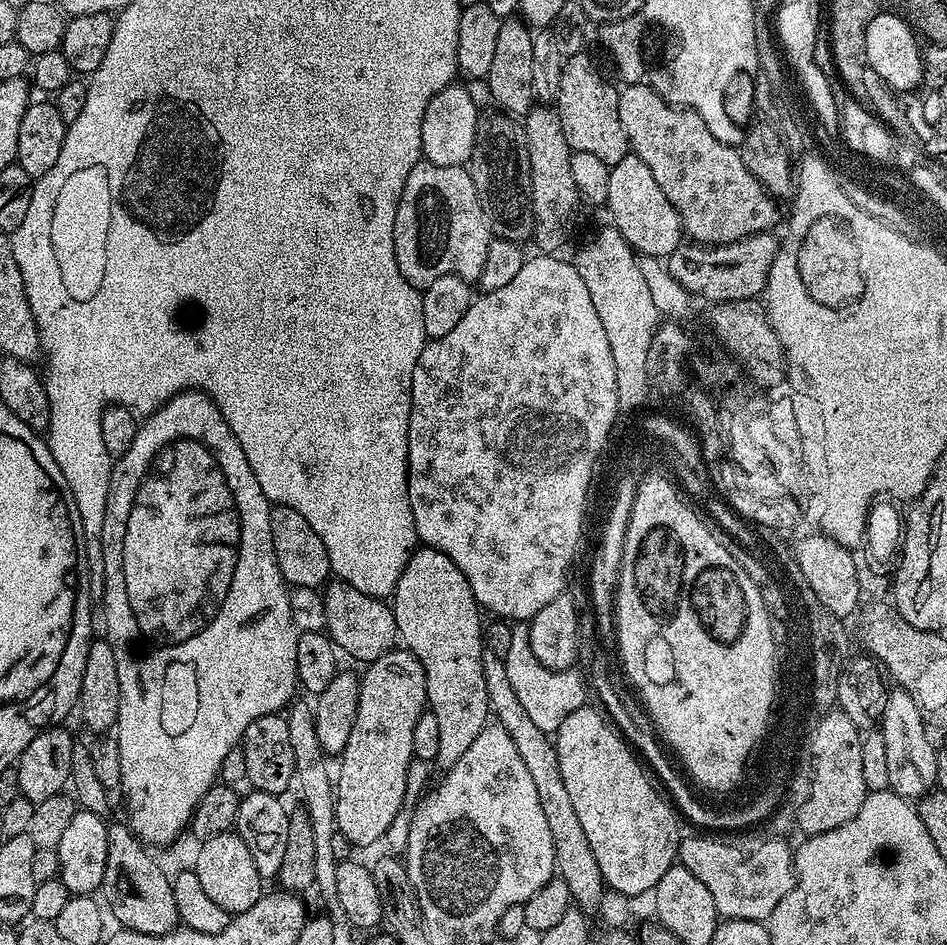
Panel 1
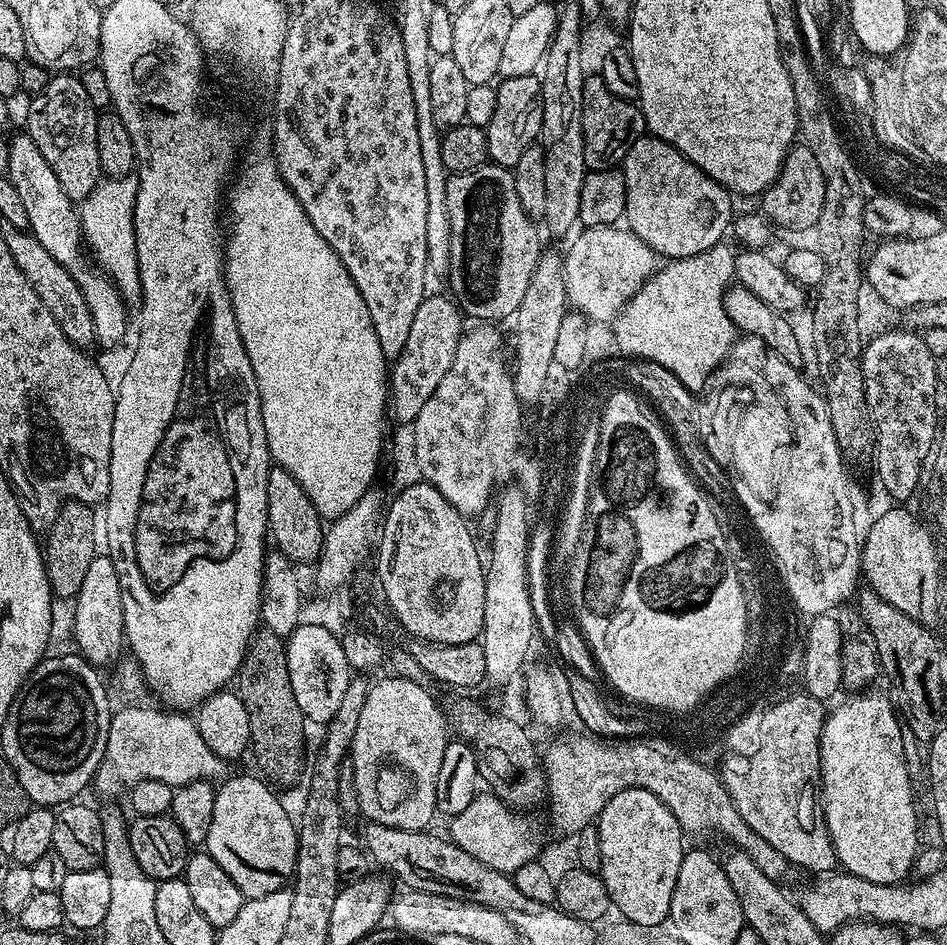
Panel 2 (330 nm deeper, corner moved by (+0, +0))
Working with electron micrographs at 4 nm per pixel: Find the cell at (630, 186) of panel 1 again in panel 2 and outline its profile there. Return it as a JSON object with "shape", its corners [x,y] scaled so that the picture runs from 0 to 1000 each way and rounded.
{"shape":[[[678,143],[665,154],[657,181],[661,193],[661,240],[691,263],[694,272],[723,275],[766,253],[765,244],[770,244],[775,233],[774,208],[712,154],[691,143]]]}

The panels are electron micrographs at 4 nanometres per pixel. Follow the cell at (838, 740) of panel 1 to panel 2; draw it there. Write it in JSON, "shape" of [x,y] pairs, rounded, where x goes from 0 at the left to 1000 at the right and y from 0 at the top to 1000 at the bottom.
{"shape":[[[837,734],[815,745],[804,756],[786,762],[782,776],[786,792],[777,792],[765,800],[758,812],[760,826],[767,832],[775,853],[779,853],[779,861],[788,866],[788,874],[796,878],[796,883],[809,887],[813,895],[832,909],[833,915],[850,919],[853,923],[874,925],[884,917],[883,901],[870,869],[870,860],[864,850],[866,834],[866,778],[870,771],[872,745],[852,734]]]}

